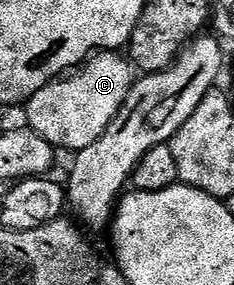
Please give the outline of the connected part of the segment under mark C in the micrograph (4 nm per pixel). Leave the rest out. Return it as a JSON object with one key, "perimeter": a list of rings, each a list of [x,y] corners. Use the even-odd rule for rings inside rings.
{"perimeter":[[[101,50],[84,61],[72,74],[53,80],[27,101],[28,127],[40,134],[54,149],[70,148],[73,154],[100,138],[120,114],[135,83],[135,68],[117,50]],[[74,75],[74,76],[73,76]],[[73,120],[86,120],[85,132],[73,136]]]}

